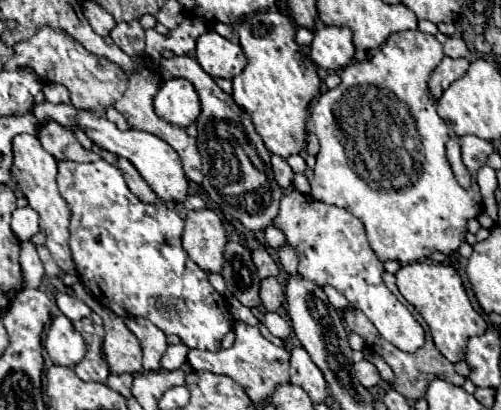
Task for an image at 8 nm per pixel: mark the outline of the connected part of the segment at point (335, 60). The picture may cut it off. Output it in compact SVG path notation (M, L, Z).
M318 27L310 45L312 61L322 69L342 69L354 59L352 31L348 27Z

